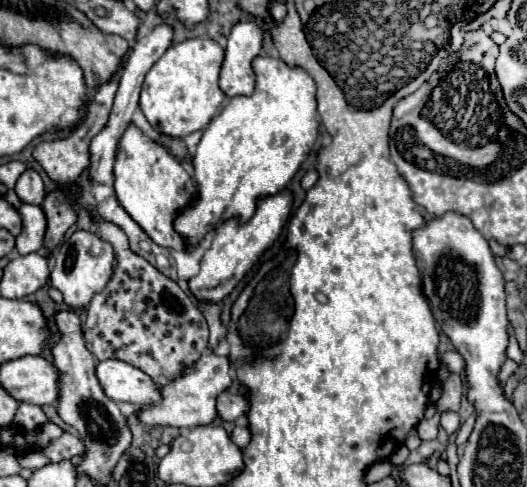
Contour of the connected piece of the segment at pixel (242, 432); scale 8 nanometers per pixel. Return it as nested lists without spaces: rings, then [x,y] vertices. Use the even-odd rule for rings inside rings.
[[[244,417],[236,421],[236,427],[232,429],[230,439],[232,439],[232,443],[236,443],[238,447],[246,447],[246,445],[248,445],[248,441],[250,441],[250,431],[248,431],[248,425],[246,425],[246,419],[244,419]]]

